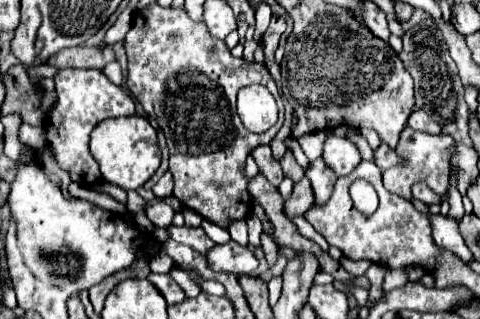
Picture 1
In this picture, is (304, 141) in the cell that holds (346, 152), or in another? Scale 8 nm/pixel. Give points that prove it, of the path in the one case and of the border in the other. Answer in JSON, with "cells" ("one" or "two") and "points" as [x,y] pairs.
{"cells":"two","points":[[321,157],[323,144],[325,143],[326,137],[330,133]]}

